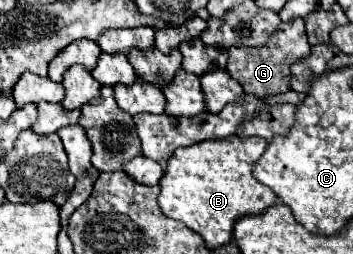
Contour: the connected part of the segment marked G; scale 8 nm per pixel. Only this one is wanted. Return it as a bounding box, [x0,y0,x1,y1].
[226,19,310,99]

